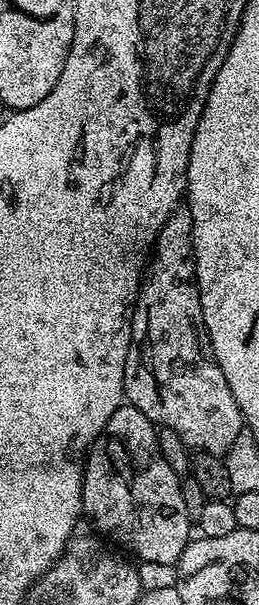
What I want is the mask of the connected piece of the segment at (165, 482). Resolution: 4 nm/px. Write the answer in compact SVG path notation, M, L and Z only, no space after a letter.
M129 405L118 407L116 413L112 413L112 417L108 417L102 434L99 435L92 446L90 446L89 452L84 459L82 510L85 518L88 517L94 522L95 529L93 528L93 530L97 532L99 536L105 537L107 540L109 540L108 538L115 539L120 546L127 547L127 549L131 551L131 553L129 552L131 556L138 555L137 558L141 561L160 561L160 565L168 565L169 563L177 564L178 558L184 553L186 544L191 542L192 534L190 535L190 527L192 531L192 513L186 507L186 502L182 496L182 479L176 473L172 473L172 465L168 465L168 461L164 461L164 457L160 453L156 425L151 419L144 417L144 413L140 413L140 409Z

